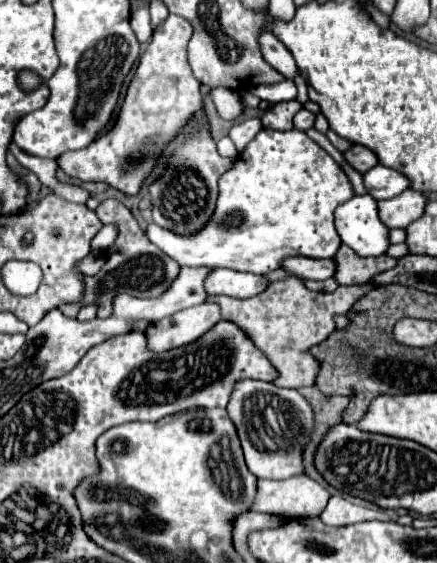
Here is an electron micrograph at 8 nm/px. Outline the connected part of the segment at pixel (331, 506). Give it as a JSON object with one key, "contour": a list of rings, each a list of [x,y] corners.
{"contour":[[[334,490],[320,519],[326,525],[352,525],[363,521],[389,521],[386,511],[374,503]]]}

